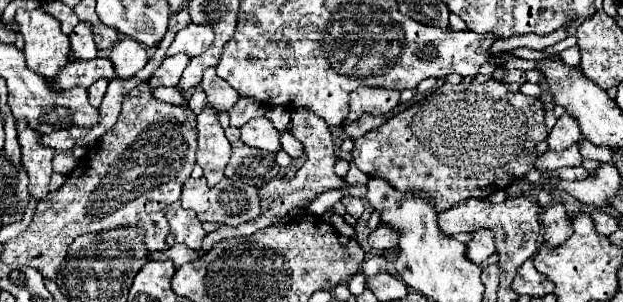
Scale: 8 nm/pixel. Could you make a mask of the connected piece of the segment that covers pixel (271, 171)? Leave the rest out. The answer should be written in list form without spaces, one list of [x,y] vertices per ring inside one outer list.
[[[229,133],[229,139],[233,139],[235,143],[233,143],[231,161],[225,167],[227,177],[231,177],[235,181],[243,181],[247,185],[261,187],[279,175],[279,165],[275,163],[275,153],[251,149],[241,139],[237,139],[235,133],[233,135]]]

